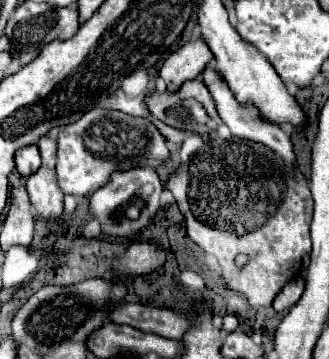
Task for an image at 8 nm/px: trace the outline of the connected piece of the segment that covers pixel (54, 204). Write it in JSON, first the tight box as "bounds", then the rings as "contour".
{"bounds":[26,134,62,218],"contour":[[[48,134],[38,142],[42,154],[42,166],[36,174],[28,176],[26,188],[30,202],[38,216],[58,218],[62,214],[62,196],[60,186],[56,186],[56,140]]]}

